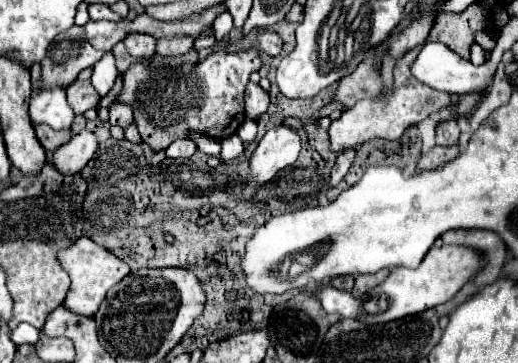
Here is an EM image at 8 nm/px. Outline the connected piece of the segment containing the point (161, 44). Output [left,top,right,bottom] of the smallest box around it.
[157,37,193,57]

